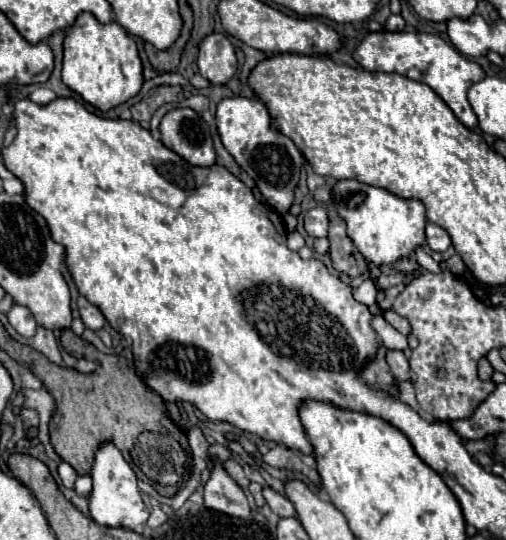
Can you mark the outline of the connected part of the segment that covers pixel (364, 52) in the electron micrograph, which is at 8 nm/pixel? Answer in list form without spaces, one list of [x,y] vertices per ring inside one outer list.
[[[388,30],[370,32],[354,52],[354,58],[368,72],[396,72],[410,80],[430,86],[450,106],[450,110],[466,128],[474,128],[478,124],[476,114],[466,98],[466,92],[486,74],[476,62],[468,60],[454,46],[446,44],[440,36],[420,32],[388,32]]]

